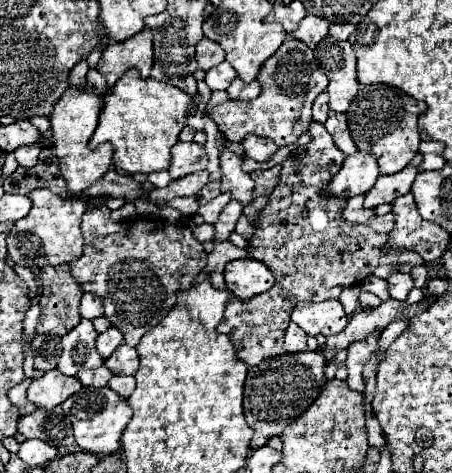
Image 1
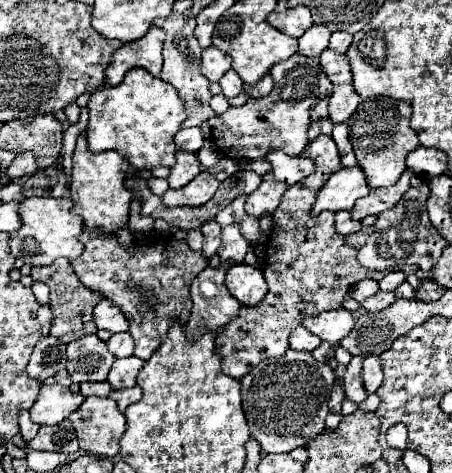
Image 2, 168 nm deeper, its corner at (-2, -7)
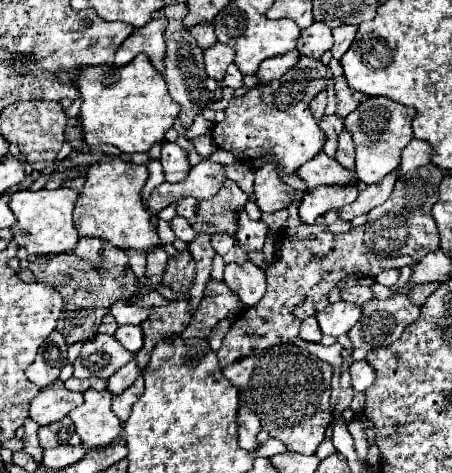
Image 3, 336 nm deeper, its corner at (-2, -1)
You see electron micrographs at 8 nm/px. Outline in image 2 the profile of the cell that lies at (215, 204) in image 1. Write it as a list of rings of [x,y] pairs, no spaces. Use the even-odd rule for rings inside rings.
[[[210,219],[210,221],[204,223],[200,229],[202,229],[202,233],[204,233],[202,253],[204,253],[206,257],[212,257],[212,255],[218,251],[218,247],[220,247],[220,231],[222,231],[222,227],[220,227],[214,219]]]

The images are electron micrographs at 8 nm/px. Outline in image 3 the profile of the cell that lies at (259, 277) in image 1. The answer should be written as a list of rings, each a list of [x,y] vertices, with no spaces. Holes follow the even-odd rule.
[[[246,261],[244,265],[228,263],[224,267],[224,283],[240,297],[246,307],[256,305],[266,291],[264,269],[256,267],[250,261]]]

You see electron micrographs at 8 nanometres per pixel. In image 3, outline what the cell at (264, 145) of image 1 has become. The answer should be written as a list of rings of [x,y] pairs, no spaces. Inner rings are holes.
[[[318,153],[312,161],[302,165],[296,175],[300,179],[304,179],[310,189],[318,187],[318,185],[340,185],[340,187],[358,185],[354,171],[344,169],[338,161],[334,161],[326,153]]]

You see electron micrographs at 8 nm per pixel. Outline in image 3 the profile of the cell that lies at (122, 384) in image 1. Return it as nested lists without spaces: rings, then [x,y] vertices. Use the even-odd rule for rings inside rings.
[[[138,377],[138,379],[130,385],[130,389],[126,389],[124,393],[120,393],[120,395],[116,395],[116,397],[112,399],[112,411],[122,419],[122,423],[130,417],[132,405],[138,401],[138,397],[140,397],[142,391],[144,391],[144,379]]]

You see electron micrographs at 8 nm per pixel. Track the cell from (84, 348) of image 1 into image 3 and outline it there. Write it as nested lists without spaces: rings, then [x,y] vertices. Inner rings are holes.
[[[96,335],[82,347],[80,357],[74,361],[74,377],[102,377],[108,379],[134,355],[128,353],[114,335]]]

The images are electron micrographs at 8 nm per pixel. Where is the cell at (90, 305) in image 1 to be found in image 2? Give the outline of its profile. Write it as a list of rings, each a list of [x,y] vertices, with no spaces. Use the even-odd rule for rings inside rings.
[[[102,299],[94,307],[94,323],[98,329],[106,329],[110,333],[128,331],[128,321],[126,321],[124,313],[120,311],[120,307],[110,303],[108,299]]]

